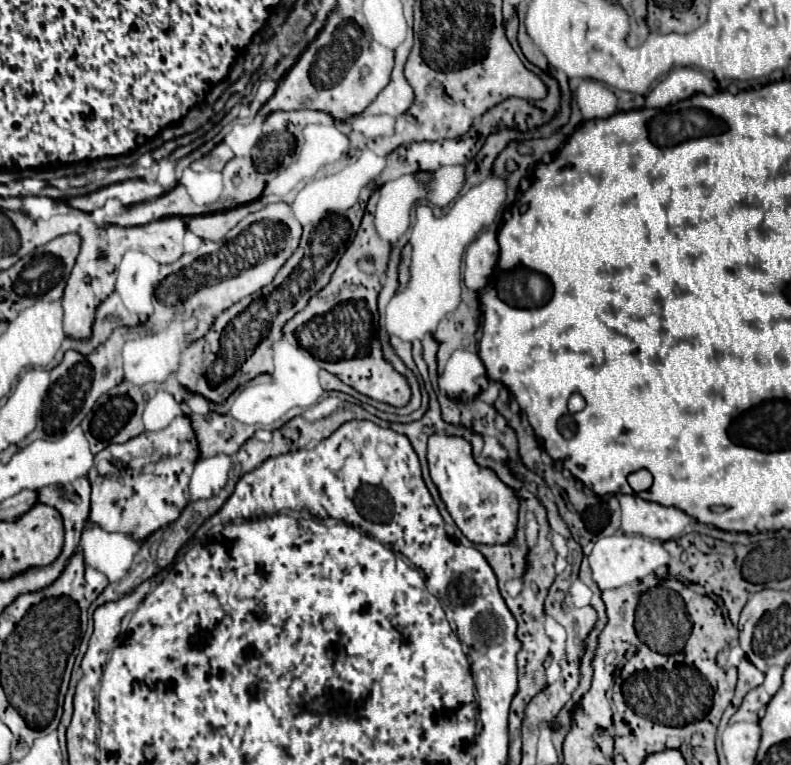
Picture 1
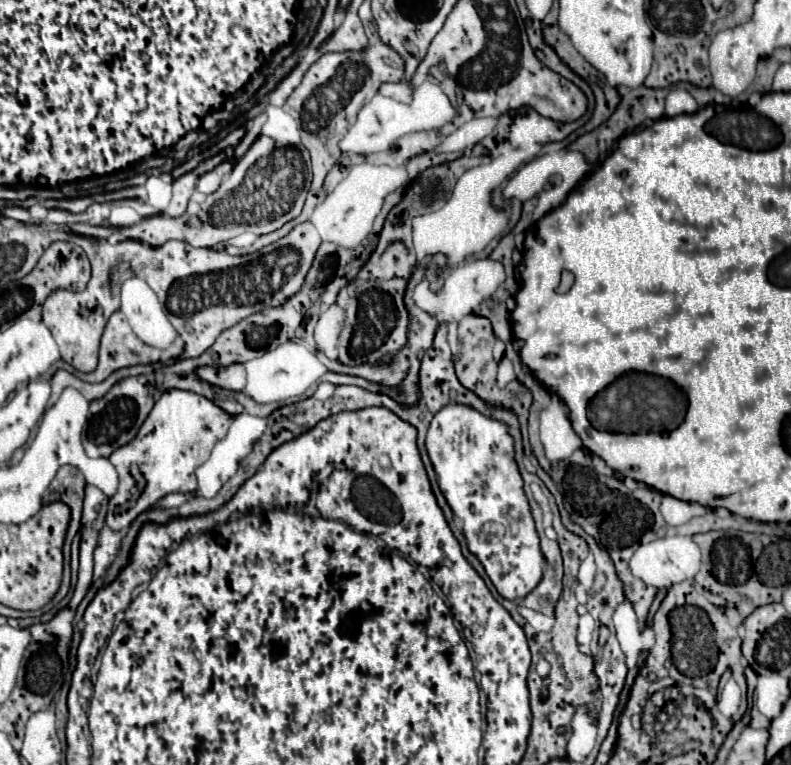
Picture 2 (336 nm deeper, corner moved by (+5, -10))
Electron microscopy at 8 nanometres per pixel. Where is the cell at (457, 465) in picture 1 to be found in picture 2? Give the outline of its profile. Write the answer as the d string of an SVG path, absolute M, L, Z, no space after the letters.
M452 403L444 407L444 411L438 411L434 415L426 435L426 449L448 505L452 507L454 515L460 517L464 523L464 535L468 547L484 565L496 591L504 599L512 601L526 597L542 581L544 555L540 551L540 537L534 527L530 503L524 493L524 481L514 459L514 439L508 433L508 425L482 415L474 407Z

